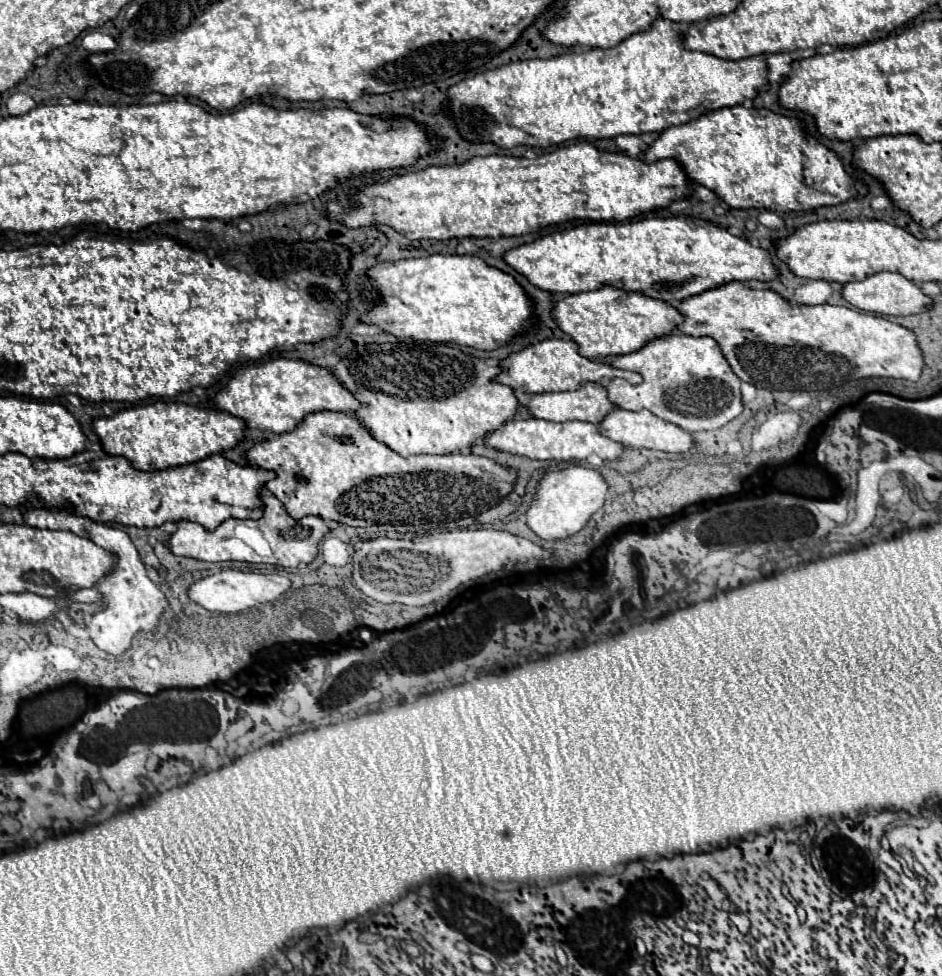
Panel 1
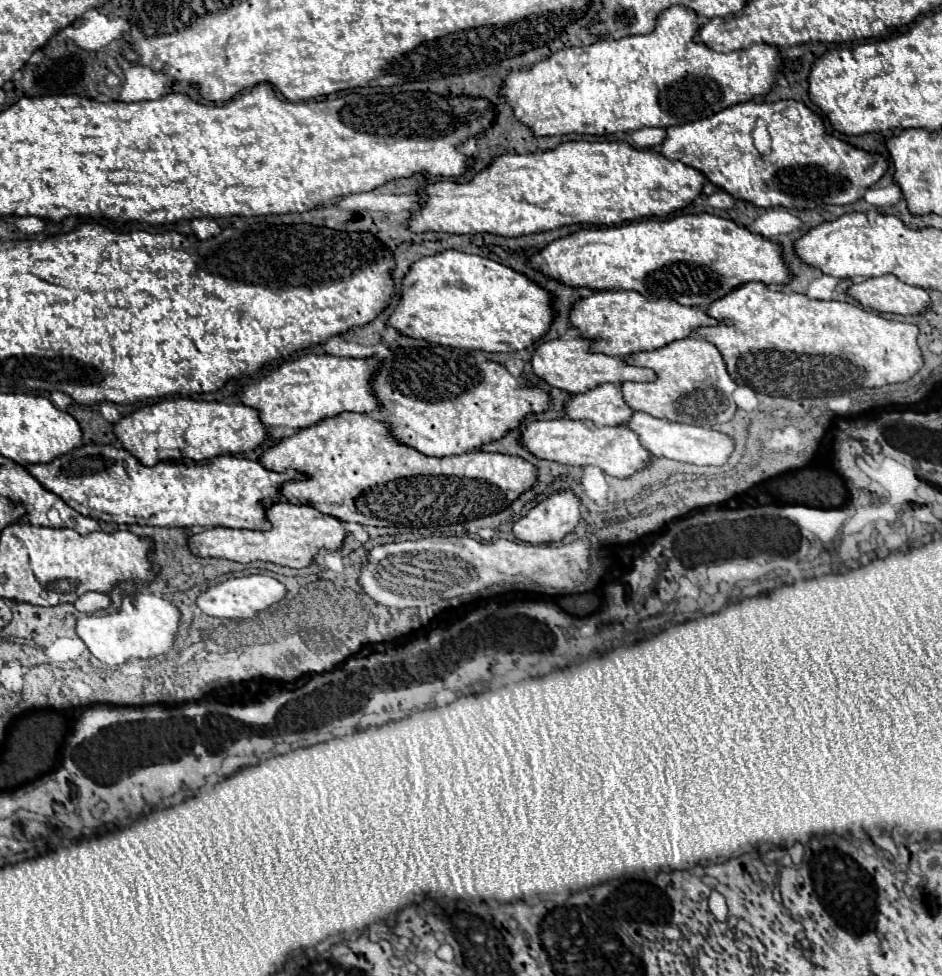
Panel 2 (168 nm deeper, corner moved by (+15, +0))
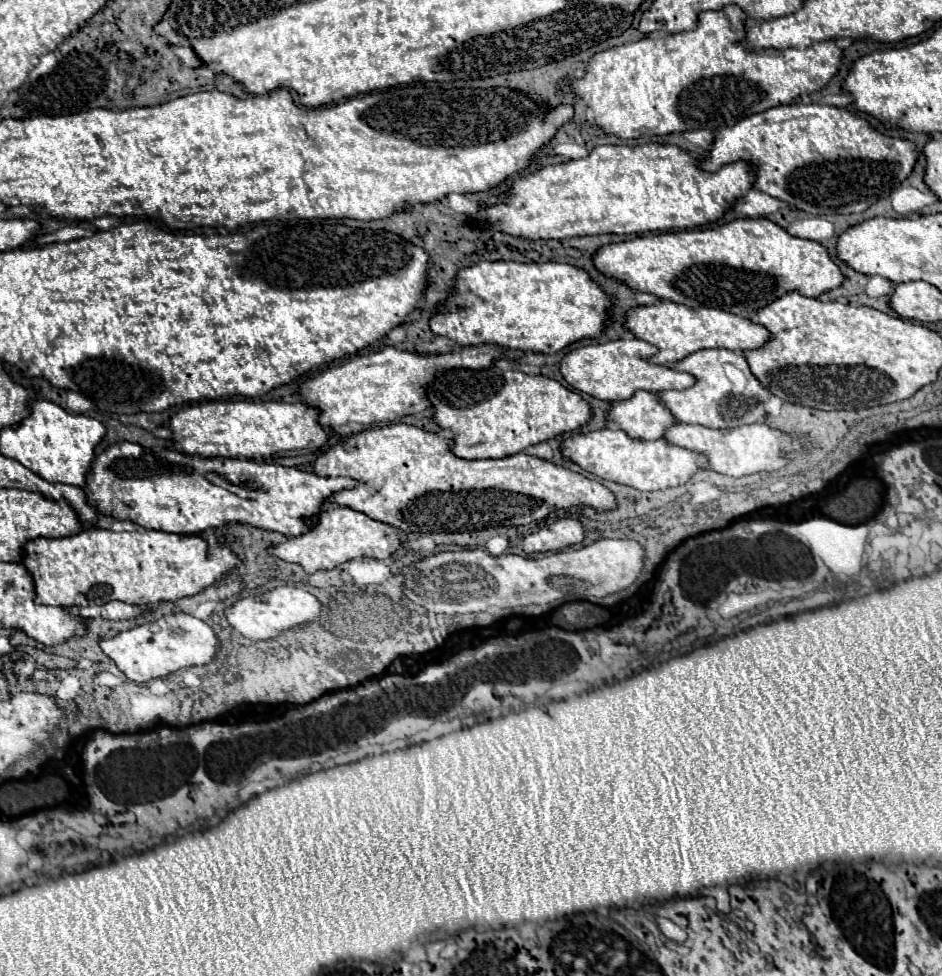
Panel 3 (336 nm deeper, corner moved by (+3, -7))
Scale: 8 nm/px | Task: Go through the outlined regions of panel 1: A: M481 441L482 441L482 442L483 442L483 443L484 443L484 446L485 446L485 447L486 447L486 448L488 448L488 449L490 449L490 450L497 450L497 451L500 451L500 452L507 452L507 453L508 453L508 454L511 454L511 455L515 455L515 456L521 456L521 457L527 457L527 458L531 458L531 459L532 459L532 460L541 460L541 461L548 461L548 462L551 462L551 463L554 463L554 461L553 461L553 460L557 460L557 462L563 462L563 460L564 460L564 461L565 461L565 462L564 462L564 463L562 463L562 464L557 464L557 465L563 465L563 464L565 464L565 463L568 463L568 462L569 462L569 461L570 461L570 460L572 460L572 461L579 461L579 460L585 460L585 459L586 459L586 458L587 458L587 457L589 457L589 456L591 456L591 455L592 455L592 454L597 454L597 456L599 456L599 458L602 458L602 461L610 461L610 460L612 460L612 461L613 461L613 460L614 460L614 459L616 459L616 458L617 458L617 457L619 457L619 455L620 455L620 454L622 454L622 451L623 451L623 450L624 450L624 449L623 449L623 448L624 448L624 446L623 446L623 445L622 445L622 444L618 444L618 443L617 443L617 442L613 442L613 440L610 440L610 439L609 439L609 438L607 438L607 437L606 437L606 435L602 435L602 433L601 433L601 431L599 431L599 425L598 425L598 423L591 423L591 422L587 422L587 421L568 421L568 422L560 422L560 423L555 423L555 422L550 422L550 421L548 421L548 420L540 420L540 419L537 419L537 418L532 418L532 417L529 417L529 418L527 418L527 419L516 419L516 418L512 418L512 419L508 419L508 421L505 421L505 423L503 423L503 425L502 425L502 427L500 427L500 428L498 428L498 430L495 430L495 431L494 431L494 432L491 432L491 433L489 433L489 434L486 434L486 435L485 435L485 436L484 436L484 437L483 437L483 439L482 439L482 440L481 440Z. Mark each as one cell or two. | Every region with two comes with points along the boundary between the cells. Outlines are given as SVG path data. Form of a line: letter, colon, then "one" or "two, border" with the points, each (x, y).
A: one

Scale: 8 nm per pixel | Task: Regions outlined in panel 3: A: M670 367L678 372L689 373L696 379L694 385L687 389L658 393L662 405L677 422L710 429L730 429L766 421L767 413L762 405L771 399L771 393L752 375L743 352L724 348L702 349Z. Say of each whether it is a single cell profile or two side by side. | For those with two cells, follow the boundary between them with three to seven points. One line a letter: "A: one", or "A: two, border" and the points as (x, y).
A: one

